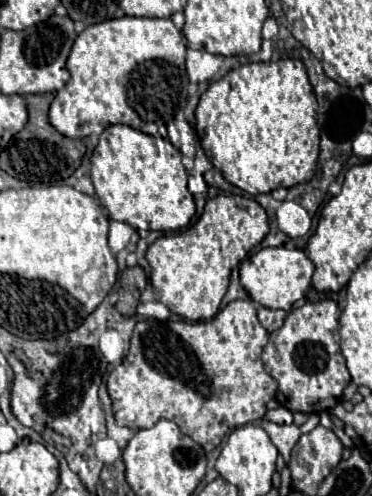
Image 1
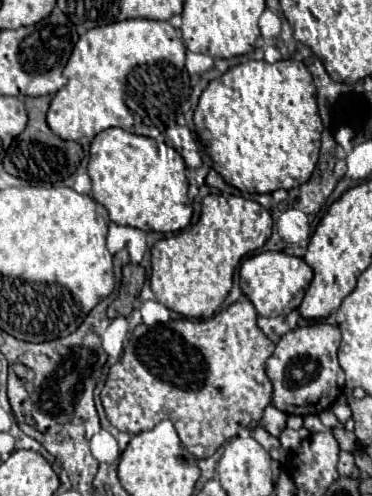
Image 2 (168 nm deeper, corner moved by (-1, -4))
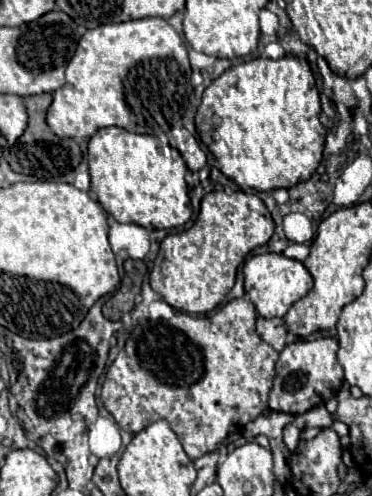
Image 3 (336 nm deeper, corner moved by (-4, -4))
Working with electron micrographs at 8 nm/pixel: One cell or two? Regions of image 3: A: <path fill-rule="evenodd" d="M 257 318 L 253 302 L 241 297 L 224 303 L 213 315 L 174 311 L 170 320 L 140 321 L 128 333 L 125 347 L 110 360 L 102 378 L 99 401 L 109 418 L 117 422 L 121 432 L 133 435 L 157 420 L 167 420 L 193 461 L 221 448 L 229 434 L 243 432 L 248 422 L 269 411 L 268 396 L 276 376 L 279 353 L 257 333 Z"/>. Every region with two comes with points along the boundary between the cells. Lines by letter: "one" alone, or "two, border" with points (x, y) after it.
A: one

